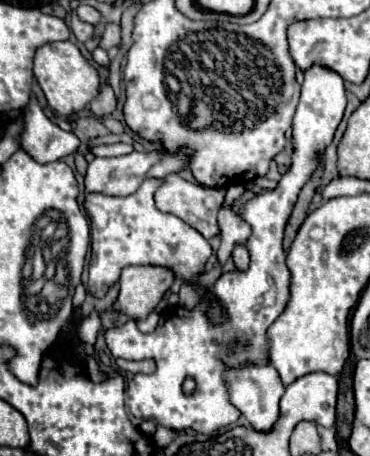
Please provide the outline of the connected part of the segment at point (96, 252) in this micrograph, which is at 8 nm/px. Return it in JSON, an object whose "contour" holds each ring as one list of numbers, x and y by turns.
{"contour":[[146,179,140,189,128,197,108,197,100,193,86,195,84,209,90,219,92,235,88,287,94,297,104,297,126,265,168,265,186,281,192,281,196,273,204,271,204,265,212,255,208,241,180,217,162,213,154,205,154,193,162,183,164,179]]}

